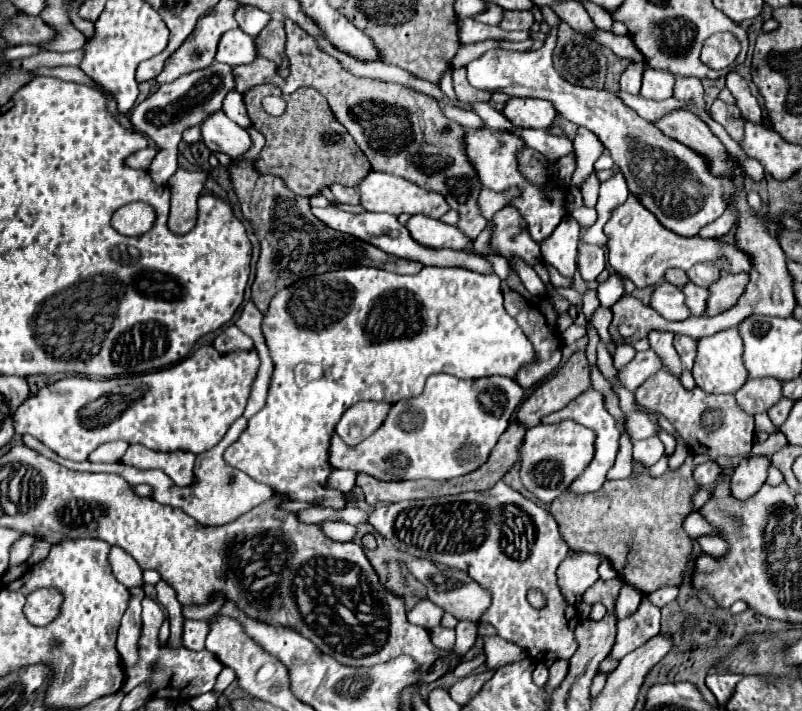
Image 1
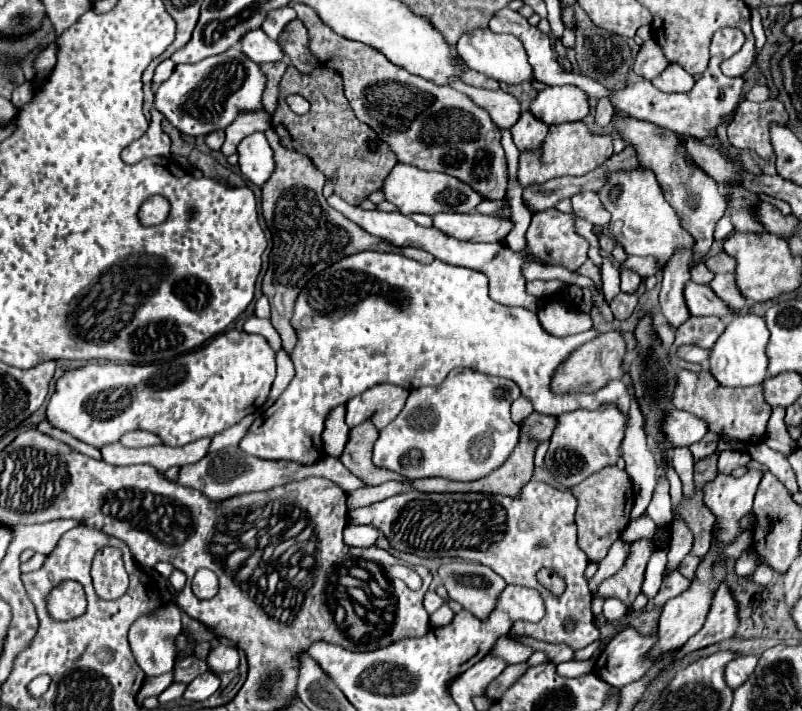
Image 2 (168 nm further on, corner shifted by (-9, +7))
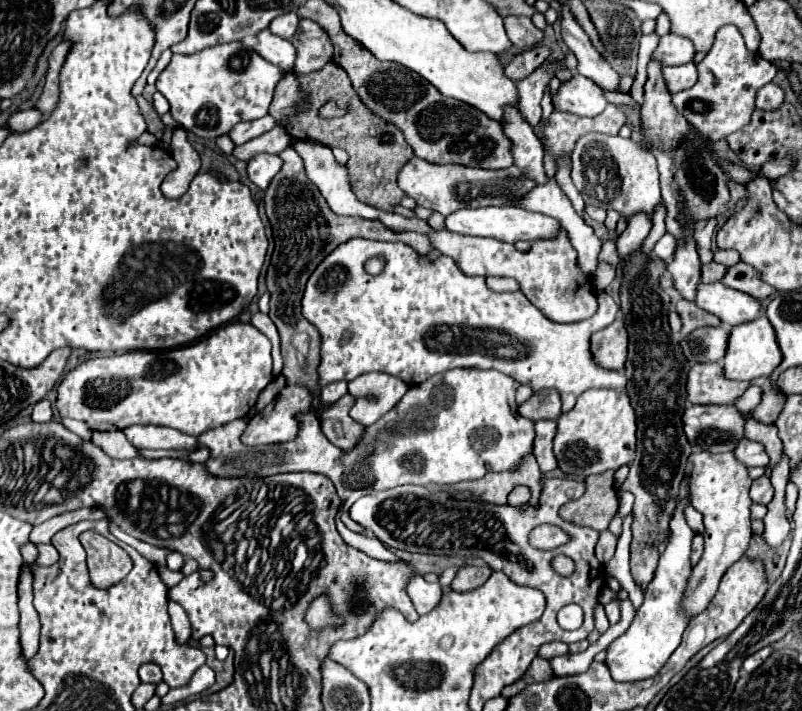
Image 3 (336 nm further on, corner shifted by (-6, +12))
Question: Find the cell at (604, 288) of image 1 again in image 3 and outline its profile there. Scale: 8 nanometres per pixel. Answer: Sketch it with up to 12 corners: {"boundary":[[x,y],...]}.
{"boundary":[[666,233],[654,245],[652,255],[670,263],[674,257],[674,235]]}

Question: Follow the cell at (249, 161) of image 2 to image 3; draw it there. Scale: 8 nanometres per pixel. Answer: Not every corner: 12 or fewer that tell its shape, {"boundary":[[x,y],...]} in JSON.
{"boundary":[[256,153],[248,161],[248,177],[260,189],[280,171],[278,155]]}

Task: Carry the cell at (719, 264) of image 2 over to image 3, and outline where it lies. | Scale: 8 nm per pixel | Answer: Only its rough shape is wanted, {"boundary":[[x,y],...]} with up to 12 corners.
{"boundary":[[718,249],[714,261],[732,267],[740,261],[738,251]]}

